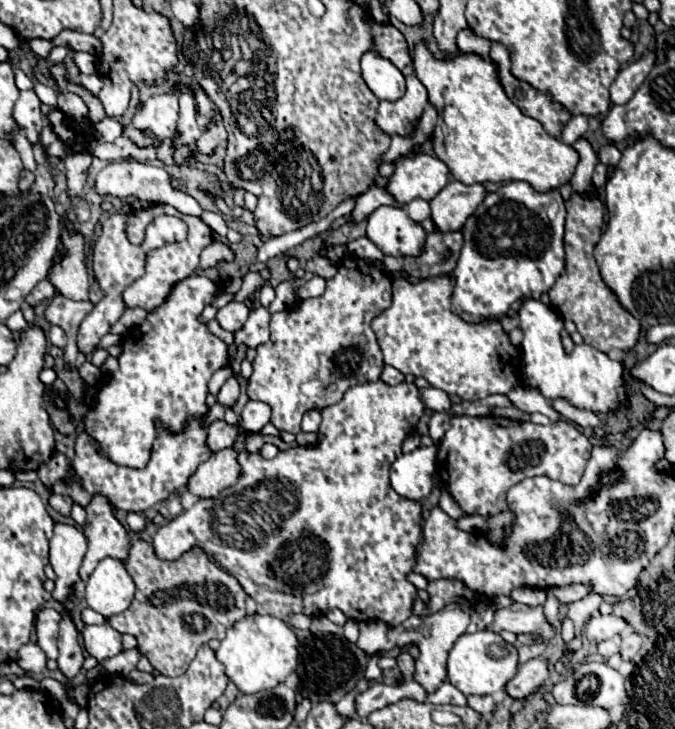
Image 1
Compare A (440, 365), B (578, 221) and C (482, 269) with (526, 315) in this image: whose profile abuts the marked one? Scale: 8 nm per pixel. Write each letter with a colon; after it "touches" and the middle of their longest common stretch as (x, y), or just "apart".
A: touches (522, 365)
B: touches (595, 348)
C: touches (523, 300)

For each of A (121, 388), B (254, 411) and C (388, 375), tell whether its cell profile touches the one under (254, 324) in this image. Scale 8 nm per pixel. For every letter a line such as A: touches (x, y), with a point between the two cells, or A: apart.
A: touches (227, 353)
B: apart
C: apart

